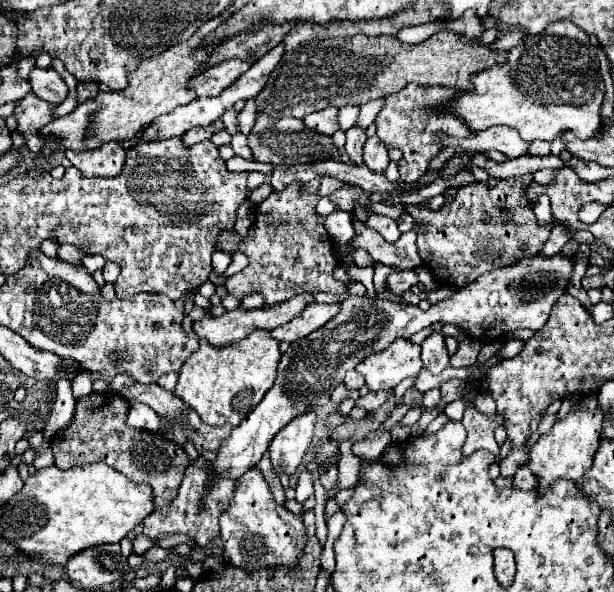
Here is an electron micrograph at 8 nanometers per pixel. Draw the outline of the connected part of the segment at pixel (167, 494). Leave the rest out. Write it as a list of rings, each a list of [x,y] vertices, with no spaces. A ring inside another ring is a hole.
[[[91,392],[77,398],[71,422],[51,440],[55,464],[61,470],[69,470],[71,466],[103,462],[133,482],[149,484],[153,488],[153,504],[155,508],[161,508],[177,496],[183,472],[191,460],[181,446],[163,438],[161,434],[127,426],[127,414],[129,404],[119,393]]]

